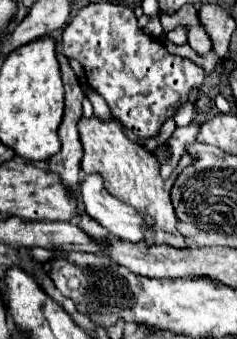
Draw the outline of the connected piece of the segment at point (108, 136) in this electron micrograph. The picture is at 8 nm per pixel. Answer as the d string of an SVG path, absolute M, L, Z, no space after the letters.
M97 116L91 118L79 118L77 122L79 128L79 138L83 144L83 160L81 160L81 170L85 174L99 174L105 182L105 190L119 198L125 204L131 204L137 212L145 212L149 216L155 218L155 228L149 230L145 234L147 242L153 244L169 244L175 248L183 248L185 246L185 238L177 232L175 224L177 224L177 216L173 212L173 204L169 198L171 186L175 182L177 176L189 165L187 162L193 162L191 156L185 153L180 159L176 169L167 180L163 180L159 176L159 162L155 160L155 156L151 152L147 152L143 146L131 142L119 120L109 118L109 120L99 120Z

